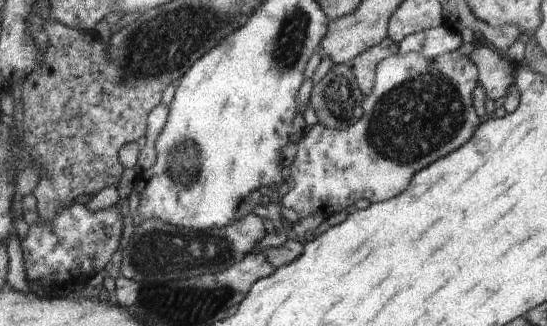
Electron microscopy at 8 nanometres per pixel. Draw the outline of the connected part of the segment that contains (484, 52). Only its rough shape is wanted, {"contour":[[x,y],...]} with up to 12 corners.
{"contour":[[490,46],[468,58],[486,98],[499,104],[513,88],[517,64]]}

